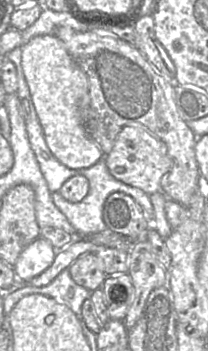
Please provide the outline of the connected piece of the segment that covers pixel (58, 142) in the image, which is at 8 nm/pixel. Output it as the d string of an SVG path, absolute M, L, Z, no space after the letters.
M55 35L37 36L21 47L19 93L25 106L25 122L30 117L41 128L51 154L71 169L86 169L105 156L86 133L79 116L80 101L89 96L87 75Z

